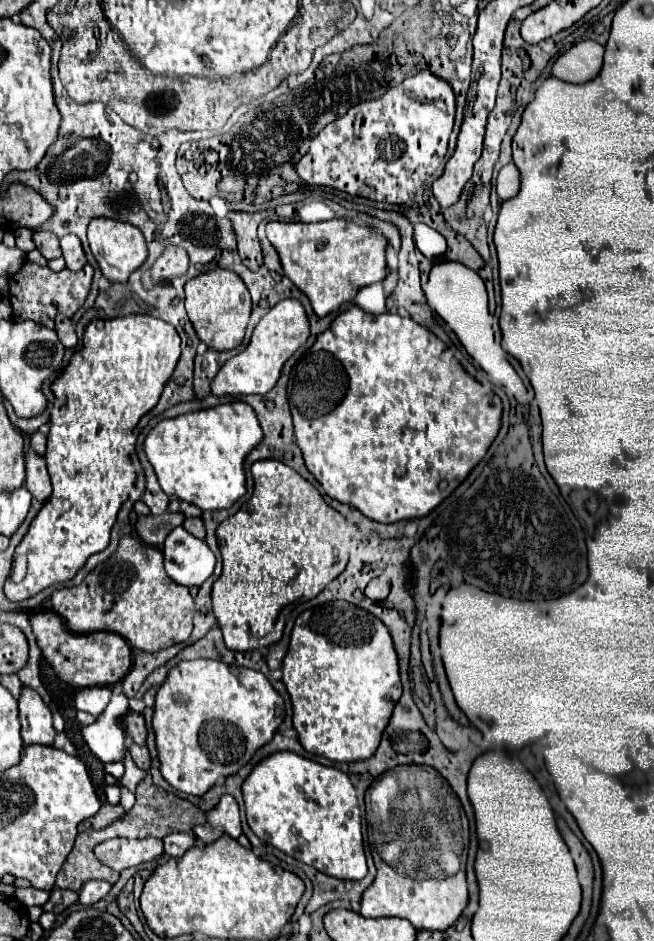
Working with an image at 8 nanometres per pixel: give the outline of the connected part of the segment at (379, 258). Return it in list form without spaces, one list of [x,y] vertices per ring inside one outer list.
[[[339,218],[315,224],[275,220],[267,224],[265,234],[281,258],[285,276],[309,298],[317,316],[327,316],[343,302],[351,302],[363,286],[381,282],[387,276],[387,240],[381,234],[369,232],[367,226],[349,224]]]

